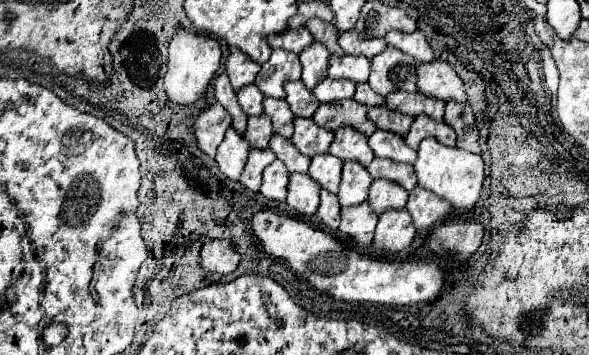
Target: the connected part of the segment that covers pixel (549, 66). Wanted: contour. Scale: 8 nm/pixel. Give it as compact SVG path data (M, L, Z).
M543 44L542 47L543 70L545 85L555 95L559 85L559 72L549 51L549 47Z

